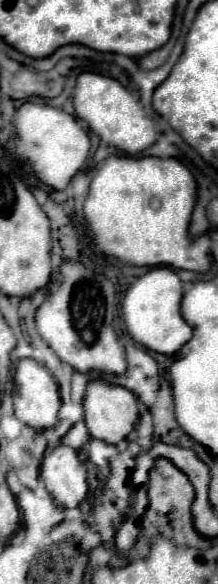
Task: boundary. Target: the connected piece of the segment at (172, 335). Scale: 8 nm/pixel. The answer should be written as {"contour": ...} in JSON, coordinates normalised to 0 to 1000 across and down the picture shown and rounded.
{"contour":[[[711,457],[647,471],[592,495],[564,512],[564,550],[583,570],[674,598],[702,598],[748,608],[803,608],[867,580],[885,563],[839,550],[821,536],[839,509],[839,488],[812,467],[775,457]]]}

